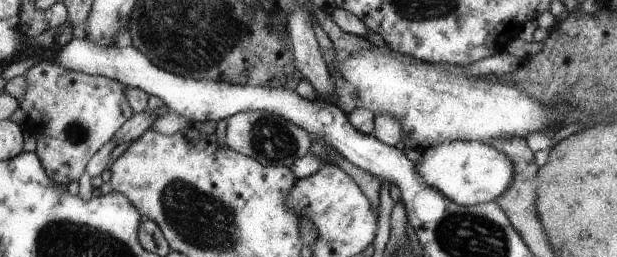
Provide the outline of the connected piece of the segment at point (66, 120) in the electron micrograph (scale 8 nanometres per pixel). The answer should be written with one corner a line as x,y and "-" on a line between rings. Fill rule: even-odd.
39,62
26,73
26,93
17,99
19,108
25,113
28,124
35,128
35,155
40,156
45,173
61,187
79,181
91,156
111,140
122,125
134,114
125,95
125,85
105,76
92,76
83,72
63,69
57,63

